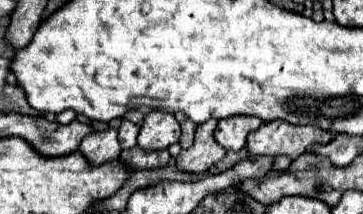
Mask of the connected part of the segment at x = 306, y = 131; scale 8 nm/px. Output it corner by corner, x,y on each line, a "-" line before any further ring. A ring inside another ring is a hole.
281,120
267,122
253,130
247,138
247,150
251,156
279,156
287,154
297,158
307,152
315,142
331,140
331,134
317,126
293,126

